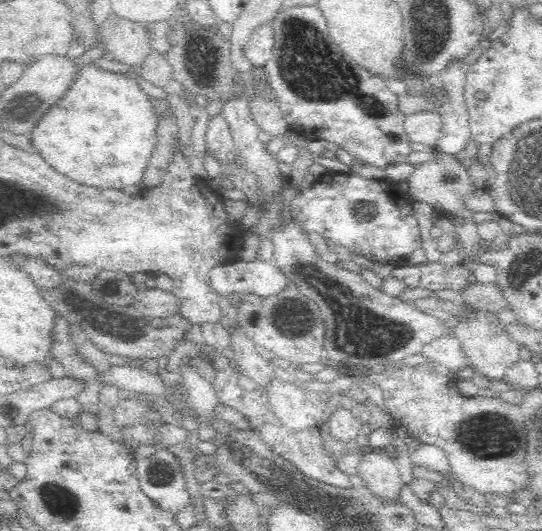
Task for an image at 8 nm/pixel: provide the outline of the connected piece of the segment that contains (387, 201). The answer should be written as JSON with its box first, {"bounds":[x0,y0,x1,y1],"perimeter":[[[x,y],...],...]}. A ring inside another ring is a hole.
{"bounds":[291,172,422,280],"perimeter":[[[344,172],[324,173],[312,187],[302,189],[291,201],[293,219],[306,233],[317,233],[335,247],[344,247],[352,256],[374,262],[371,270],[384,280],[389,278],[396,266],[408,264],[408,255],[422,248],[421,233],[409,195],[399,185],[388,180],[367,179],[357,174]]]}

